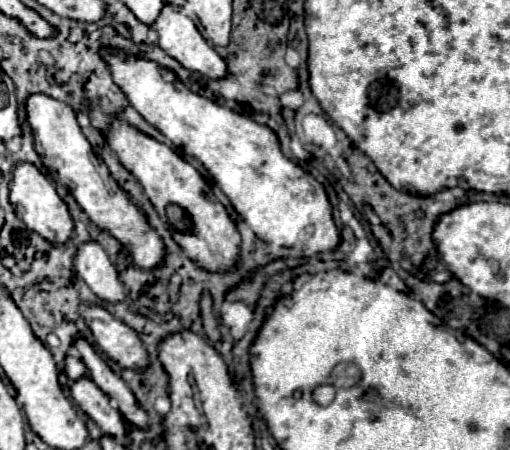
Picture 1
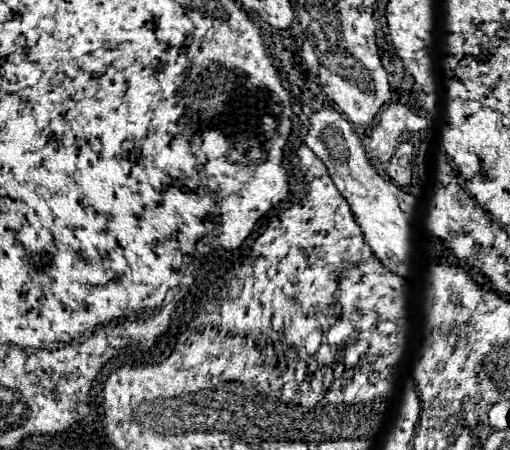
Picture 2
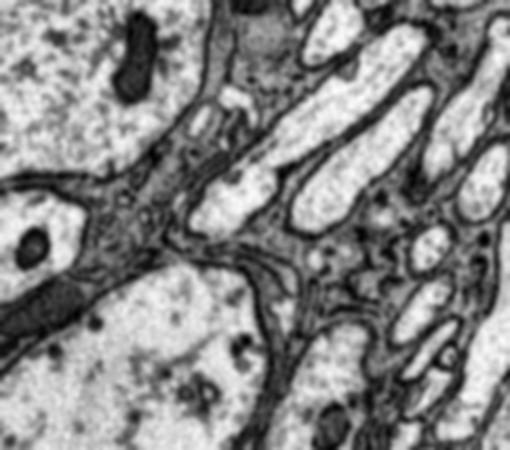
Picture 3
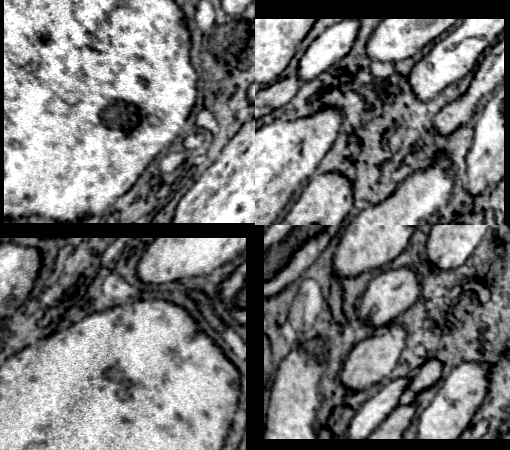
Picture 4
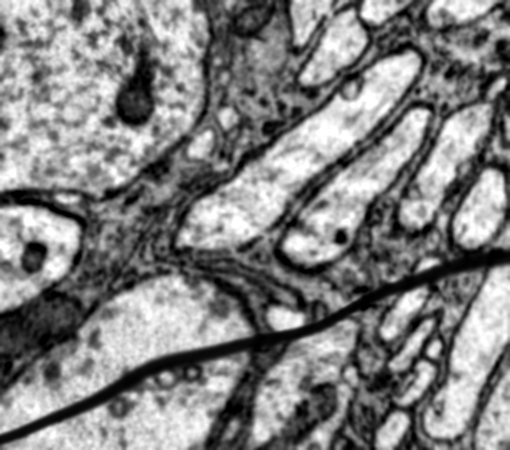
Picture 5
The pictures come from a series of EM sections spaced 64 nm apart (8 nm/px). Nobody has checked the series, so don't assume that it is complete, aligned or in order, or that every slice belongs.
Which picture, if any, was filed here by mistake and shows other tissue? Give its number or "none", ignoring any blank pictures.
2

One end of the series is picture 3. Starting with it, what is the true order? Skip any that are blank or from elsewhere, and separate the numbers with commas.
3, 5, 1, 4

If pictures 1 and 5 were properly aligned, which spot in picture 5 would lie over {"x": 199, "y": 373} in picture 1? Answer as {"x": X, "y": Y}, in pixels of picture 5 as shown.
{"x": 311, "y": 350}

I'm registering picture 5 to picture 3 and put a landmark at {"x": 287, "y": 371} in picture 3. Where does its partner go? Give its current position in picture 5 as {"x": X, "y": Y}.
{"x": 284, "y": 348}

